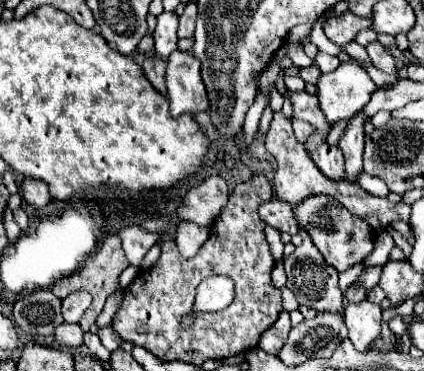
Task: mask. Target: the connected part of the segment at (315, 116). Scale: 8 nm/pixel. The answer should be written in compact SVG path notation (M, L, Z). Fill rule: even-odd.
M302 91L302 93L288 93L288 97L294 105L294 117L302 119L302 121L308 121L316 129L316 133L310 135L310 139L304 143L304 149L308 153L312 153L312 149L326 143L326 137L328 137L332 125L328 125L328 121L324 121L324 115L320 113L320 107L316 105L314 95Z

